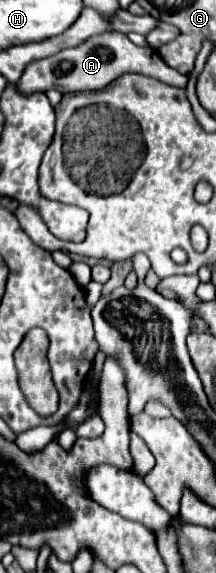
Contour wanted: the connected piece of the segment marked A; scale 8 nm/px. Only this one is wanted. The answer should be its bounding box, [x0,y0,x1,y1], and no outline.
[16,33,188,105]

